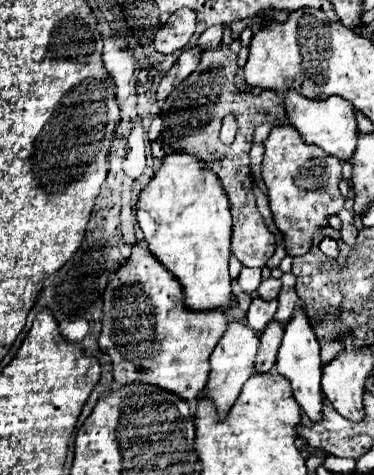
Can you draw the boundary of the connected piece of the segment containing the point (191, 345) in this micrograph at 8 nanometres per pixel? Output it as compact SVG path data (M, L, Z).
M135 244L129 262L123 268L111 272L103 300L105 306L101 318L103 330L99 336L99 348L113 360L113 378L117 386L141 382L163 388L167 392L175 392L175 396L183 400L199 398L209 378L209 356L227 330L227 316L223 312L187 310L183 306L181 284L159 264L159 260L155 260L155 256L149 254L145 244Z

